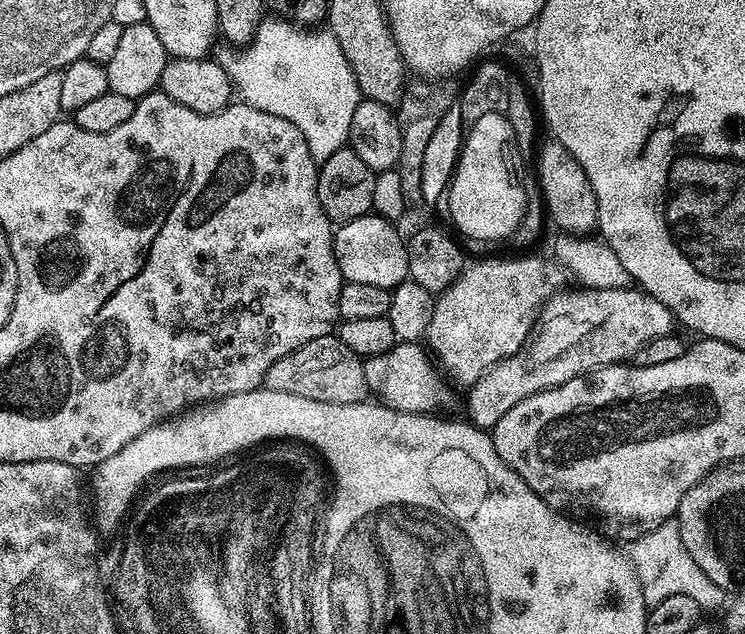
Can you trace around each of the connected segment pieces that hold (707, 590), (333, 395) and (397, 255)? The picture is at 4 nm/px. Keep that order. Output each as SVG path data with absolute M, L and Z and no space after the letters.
M675 519L662 522L658 530L650 530L650 534L642 534L637 540L631 541L630 548L630 559L642 586L644 601L649 606L662 602L662 598L671 598L674 594L686 594L686 598L694 598L701 610L716 608L720 603L725 603L724 591L710 582L710 578L702 574L702 566L690 558L690 550L686 550L682 542L680 526Z
M336 334L314 338L314 342L306 342L306 346L286 354L286 358L278 358L264 376L264 384L270 390L298 394L298 398L310 398L314 402L362 404L369 395L364 360Z
M375 214L356 217L341 223L332 237L334 258L341 277L347 282L362 282L365 286L398 287L408 274L408 246L405 237L393 221Z

